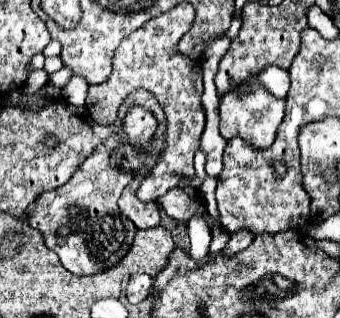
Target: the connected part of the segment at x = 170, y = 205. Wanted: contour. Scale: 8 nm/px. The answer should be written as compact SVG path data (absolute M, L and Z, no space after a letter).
M171 189L167 191L159 203L163 205L165 213L177 221L183 221L187 223L189 217L193 213L203 213L209 221L209 225L213 227L213 221L211 217L205 213L205 201L203 201L203 195L195 189Z

